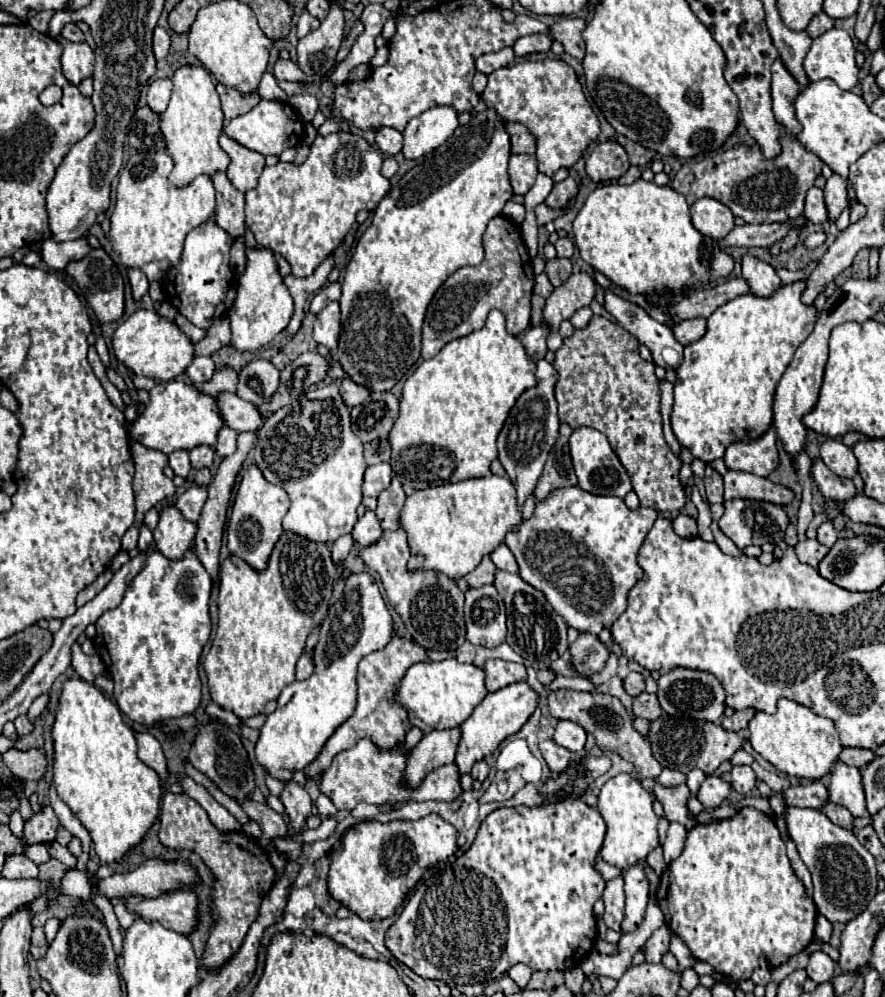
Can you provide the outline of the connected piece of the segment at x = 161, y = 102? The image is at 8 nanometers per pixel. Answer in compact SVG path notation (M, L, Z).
M155 79L149 85L147 105L153 109L153 113L161 115L167 109L167 103L169 103L169 97L171 97L171 89L173 89L171 79Z

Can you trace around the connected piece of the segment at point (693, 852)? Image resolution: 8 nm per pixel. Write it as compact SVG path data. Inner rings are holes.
M745 807L741 811L737 811L733 817L729 819L719 819L719 821L713 821L713 823L697 823L695 827L689 829L687 833L687 841L685 841L685 847L681 851L681 855L677 859L673 859L667 869L663 871L661 875L661 883L659 883L659 889L657 889L657 903L665 915L665 923L667 927L689 947L691 955L695 959L701 959L705 963L709 963L717 973L733 979L733 981L745 981L745 979L751 979L751 973L753 969L757 967L767 967L767 969L773 969L773 967L779 967L783 965L789 957L797 955L799 951L803 951L807 947L807 943L813 939L813 931L815 931L815 917L817 917L817 909L815 909L815 903L813 899L809 899L805 895L805 889L801 885L801 881L797 879L797 875L793 873L793 867L787 859L787 853L785 853L785 843L773 823L773 819L757 809L751 809L751 807Z

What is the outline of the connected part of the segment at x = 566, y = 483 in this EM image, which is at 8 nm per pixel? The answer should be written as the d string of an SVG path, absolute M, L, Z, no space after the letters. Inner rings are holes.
M561 423L559 439L549 453L543 475L541 475L537 489L535 489L535 501L543 501L549 493L553 493L557 489L577 485L577 477L575 477L575 471L573 471L569 445L567 445L571 433L573 433L573 429L567 423Z

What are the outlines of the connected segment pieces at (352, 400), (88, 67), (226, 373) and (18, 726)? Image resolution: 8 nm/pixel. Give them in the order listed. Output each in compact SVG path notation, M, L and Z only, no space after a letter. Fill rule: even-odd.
M341 379L339 383L339 393L343 397L343 403L347 407L355 407L361 405L361 401L365 401L365 397L369 397L369 391L361 385L353 385L353 381L349 379Z
M59 37L57 41L63 47L63 57L61 57L63 75L71 85L79 87L83 79L93 75L95 55L87 43L71 43L71 41L65 41L63 37Z
M221 367L215 371L215 375L209 383L193 383L193 387L199 393L209 393L209 395L217 395L219 391L235 391L237 371L233 371L229 367Z
M27 715L17 717L13 723L15 723L15 733L17 733L17 739L21 739L21 737L29 735L29 733L35 729L35 725L29 721L29 717L27 717Z

